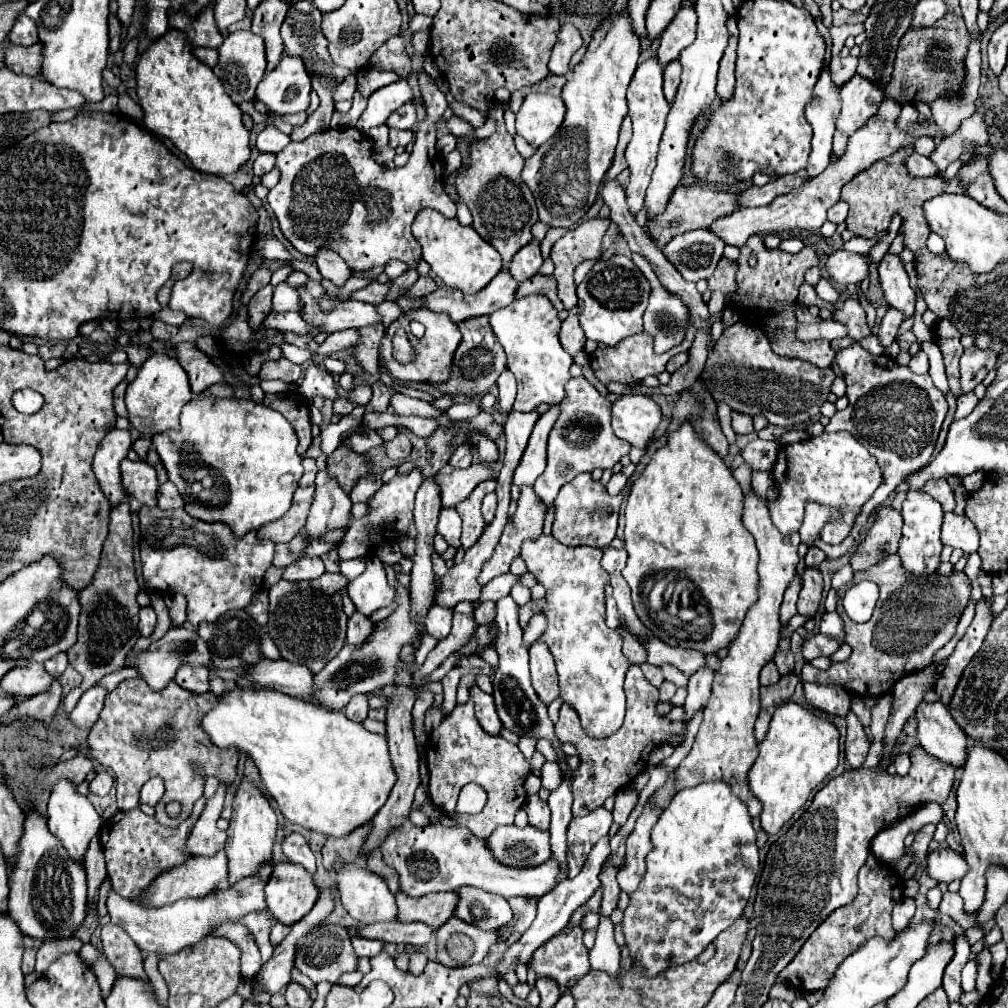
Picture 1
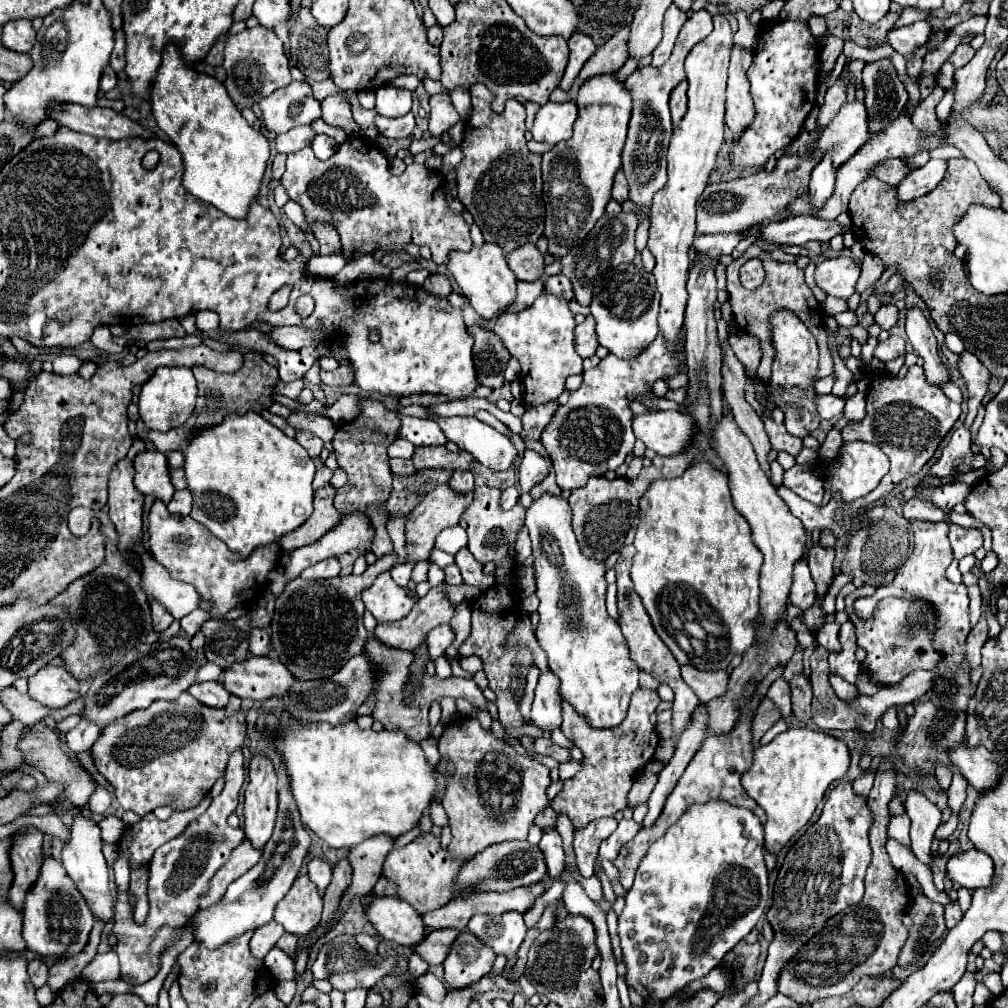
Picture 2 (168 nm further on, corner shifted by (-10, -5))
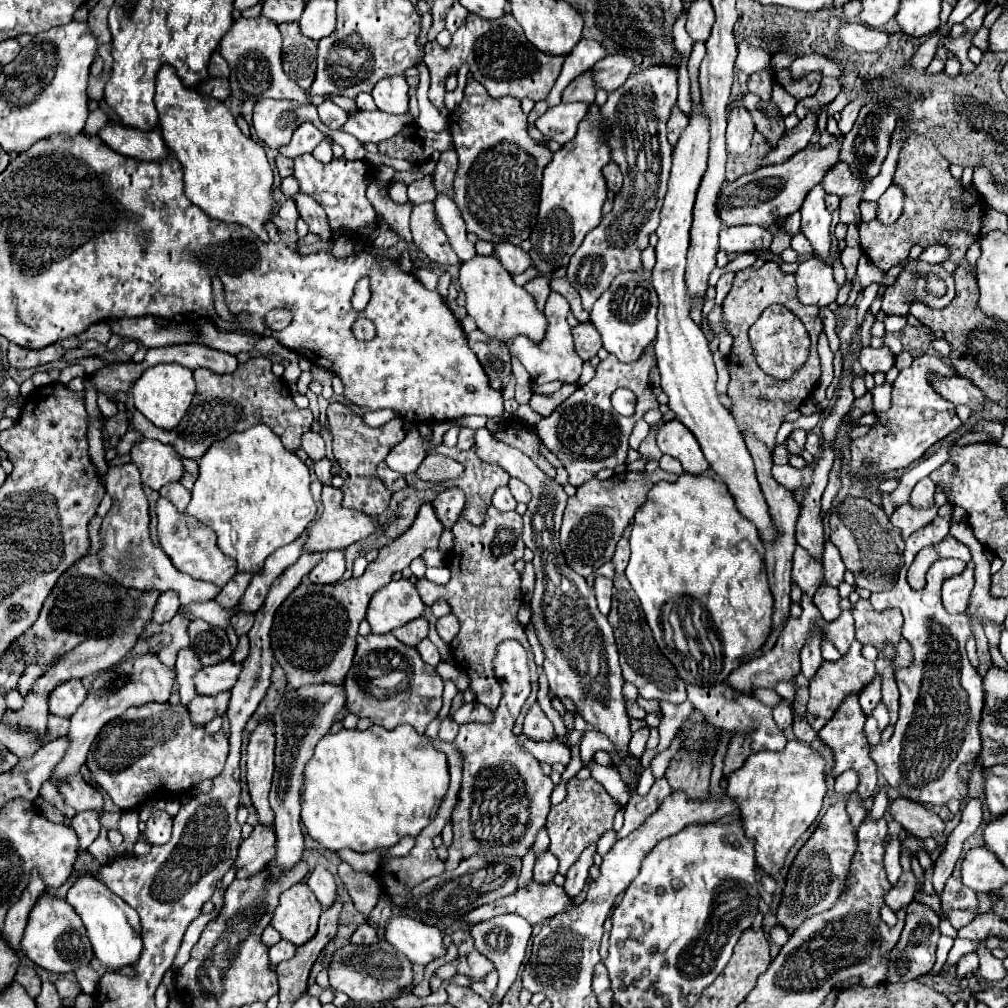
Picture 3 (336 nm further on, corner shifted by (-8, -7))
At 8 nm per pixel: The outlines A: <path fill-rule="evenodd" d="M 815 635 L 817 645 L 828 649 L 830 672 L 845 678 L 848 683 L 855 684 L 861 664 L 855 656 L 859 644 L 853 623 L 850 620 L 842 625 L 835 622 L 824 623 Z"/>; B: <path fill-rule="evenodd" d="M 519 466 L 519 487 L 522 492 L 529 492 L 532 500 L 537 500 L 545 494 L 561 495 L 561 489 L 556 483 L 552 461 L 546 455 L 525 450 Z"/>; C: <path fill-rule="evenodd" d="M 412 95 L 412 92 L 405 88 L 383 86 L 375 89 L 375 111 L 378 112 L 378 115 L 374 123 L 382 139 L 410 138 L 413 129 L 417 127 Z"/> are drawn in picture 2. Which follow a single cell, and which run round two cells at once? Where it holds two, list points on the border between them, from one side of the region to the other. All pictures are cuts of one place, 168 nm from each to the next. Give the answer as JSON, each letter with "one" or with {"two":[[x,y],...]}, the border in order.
{"A":{"two":[[841,625],[838,630],[840,647],[838,650],[829,652]]},"B":{"two":[[552,468],[541,481],[529,492]]},"C":{"two":[[413,111],[411,110],[394,118],[378,115]]}}

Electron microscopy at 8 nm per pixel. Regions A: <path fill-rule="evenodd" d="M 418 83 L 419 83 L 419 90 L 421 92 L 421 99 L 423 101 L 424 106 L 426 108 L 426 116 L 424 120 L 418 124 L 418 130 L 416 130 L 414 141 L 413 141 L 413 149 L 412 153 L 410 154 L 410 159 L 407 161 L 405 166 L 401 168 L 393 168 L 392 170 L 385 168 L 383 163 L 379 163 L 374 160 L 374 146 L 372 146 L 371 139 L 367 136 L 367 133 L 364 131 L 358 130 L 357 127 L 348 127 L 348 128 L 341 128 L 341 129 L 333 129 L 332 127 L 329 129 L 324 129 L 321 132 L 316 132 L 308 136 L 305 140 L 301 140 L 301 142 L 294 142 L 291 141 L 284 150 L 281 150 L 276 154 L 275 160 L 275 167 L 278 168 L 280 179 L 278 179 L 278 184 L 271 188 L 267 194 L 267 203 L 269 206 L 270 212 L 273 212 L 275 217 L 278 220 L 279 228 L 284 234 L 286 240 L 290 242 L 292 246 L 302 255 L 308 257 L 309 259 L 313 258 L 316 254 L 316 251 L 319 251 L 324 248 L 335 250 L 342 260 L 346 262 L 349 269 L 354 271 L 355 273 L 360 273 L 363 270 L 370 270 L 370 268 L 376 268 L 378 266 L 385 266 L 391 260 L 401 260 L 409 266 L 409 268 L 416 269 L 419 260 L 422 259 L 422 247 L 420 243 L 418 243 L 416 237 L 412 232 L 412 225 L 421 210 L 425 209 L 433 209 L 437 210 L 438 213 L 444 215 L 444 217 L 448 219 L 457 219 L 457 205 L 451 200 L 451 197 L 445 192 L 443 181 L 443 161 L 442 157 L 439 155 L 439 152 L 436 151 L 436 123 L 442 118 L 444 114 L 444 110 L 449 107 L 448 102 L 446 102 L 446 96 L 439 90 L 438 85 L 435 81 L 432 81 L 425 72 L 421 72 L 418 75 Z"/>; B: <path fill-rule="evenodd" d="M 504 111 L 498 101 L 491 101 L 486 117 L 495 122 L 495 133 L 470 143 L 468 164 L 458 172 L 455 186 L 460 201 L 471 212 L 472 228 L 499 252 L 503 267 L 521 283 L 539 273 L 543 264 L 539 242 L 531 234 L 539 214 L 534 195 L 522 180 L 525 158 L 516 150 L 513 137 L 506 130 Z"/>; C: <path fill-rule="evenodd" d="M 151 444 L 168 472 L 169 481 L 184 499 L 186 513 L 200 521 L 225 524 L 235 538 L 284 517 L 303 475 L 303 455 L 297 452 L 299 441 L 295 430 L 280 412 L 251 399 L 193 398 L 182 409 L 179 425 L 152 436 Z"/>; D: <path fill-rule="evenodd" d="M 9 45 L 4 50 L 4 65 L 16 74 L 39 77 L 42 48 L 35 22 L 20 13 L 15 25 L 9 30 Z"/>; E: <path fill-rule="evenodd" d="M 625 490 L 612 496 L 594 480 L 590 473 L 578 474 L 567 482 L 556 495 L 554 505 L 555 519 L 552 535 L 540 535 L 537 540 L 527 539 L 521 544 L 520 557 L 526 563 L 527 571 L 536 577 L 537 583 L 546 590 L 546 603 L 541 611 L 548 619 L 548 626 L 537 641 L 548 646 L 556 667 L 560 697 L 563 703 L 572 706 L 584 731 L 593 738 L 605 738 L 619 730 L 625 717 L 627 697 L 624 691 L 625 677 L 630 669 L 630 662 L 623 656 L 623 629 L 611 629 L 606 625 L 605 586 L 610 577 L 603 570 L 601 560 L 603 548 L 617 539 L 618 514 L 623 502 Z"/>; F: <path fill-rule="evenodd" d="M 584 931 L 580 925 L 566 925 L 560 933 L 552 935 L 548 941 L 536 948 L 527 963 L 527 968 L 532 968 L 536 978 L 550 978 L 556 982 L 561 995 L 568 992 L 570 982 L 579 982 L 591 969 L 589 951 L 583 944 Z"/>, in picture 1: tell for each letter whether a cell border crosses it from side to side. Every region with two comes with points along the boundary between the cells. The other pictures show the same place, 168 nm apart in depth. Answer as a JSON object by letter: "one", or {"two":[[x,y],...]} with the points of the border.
{"A":"one","B":{"two":[[532,240],[511,258],[506,268]]},"C":"one","D":{"two":[[9,43],[19,45],[38,43]]},"E":{"two":[[551,536],[566,545],[584,544],[597,546],[602,549]]},"F":"one"}

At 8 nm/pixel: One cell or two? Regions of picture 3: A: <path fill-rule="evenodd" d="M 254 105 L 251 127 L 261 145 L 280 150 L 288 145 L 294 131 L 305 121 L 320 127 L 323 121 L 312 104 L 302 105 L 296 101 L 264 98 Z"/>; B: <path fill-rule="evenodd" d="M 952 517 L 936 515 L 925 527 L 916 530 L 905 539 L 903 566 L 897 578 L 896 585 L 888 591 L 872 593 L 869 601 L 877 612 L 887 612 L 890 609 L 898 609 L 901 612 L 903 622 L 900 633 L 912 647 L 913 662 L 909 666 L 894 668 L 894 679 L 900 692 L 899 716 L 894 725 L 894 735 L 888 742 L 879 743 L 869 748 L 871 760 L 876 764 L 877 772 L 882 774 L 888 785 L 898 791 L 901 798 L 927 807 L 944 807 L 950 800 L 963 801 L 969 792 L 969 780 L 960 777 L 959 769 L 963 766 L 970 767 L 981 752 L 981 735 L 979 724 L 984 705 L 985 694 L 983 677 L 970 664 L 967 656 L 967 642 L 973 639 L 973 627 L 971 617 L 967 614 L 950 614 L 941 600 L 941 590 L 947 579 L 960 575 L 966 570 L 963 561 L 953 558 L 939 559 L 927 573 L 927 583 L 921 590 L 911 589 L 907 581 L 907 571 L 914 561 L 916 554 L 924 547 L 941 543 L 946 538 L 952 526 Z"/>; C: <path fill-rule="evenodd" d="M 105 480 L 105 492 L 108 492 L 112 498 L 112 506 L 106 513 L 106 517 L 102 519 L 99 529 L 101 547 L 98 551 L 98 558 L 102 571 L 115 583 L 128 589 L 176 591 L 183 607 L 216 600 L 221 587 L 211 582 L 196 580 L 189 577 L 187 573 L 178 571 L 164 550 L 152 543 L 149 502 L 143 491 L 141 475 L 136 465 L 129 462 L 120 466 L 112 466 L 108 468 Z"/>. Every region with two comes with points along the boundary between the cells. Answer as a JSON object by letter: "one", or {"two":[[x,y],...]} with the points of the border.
{"A":"one","B":"one","C":"one"}

